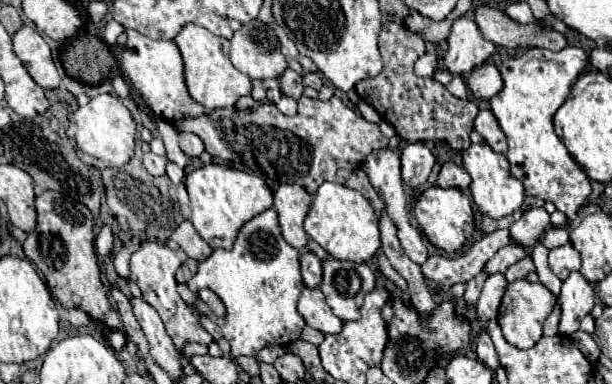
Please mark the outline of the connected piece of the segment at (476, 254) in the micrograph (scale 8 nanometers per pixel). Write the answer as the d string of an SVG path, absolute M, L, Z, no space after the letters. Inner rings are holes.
M505 228L505 230L495 230L483 236L463 256L455 260L449 260L443 256L429 256L427 262L421 266L423 276L443 286L453 286L457 282L469 282L481 272L487 260L493 258L493 254L505 248L509 242L511 242L511 234Z

